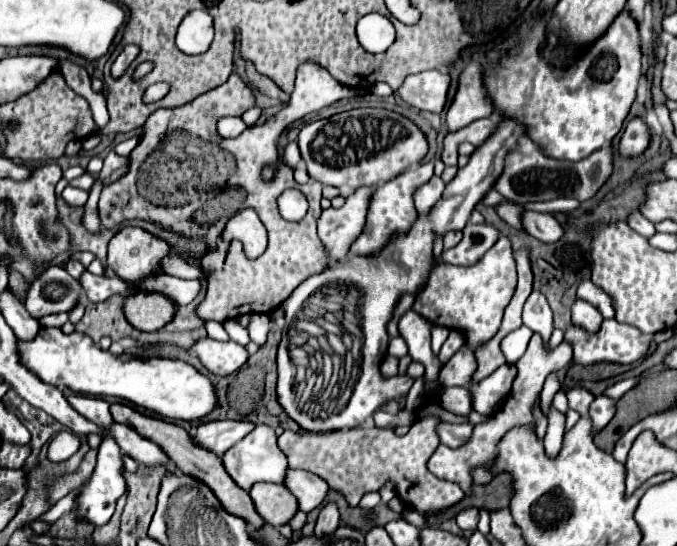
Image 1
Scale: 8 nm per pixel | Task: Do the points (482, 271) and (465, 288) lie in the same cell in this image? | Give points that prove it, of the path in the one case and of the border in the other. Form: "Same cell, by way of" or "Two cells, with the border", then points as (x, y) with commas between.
Same cell, by way of (471, 280)

